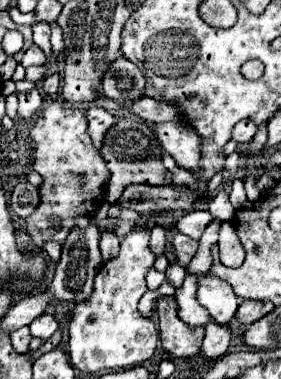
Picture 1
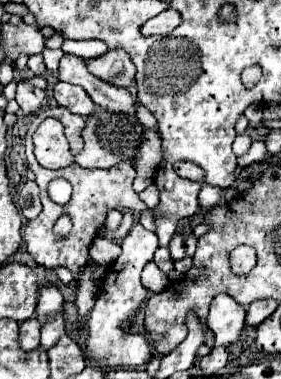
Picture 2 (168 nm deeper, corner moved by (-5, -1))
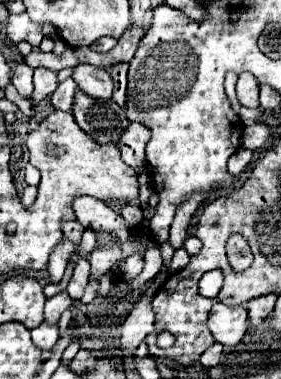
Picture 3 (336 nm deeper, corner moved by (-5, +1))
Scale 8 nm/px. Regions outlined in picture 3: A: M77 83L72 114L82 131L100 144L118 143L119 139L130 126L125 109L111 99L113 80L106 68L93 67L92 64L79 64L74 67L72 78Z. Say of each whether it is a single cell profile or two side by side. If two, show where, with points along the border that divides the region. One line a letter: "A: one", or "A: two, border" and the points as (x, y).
A: two, border (78, 89), (99, 99), (110, 99)

